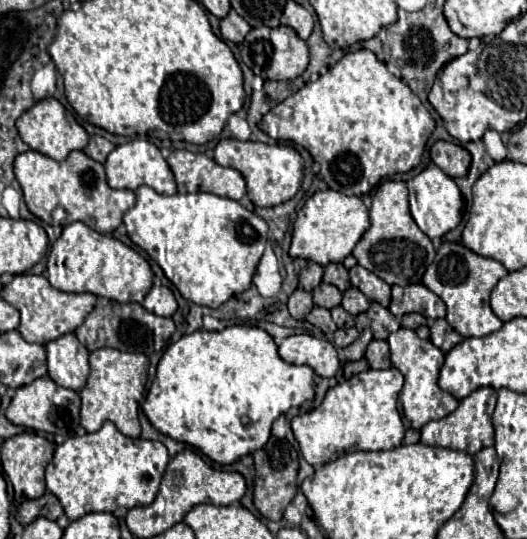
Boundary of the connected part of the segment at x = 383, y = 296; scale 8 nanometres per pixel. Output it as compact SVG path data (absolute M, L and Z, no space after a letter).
M359 264L353 266L349 270L349 274L351 274L351 284L355 288L359 288L371 302L379 302L381 306L389 306L389 302L391 302L391 286L385 280L381 280L379 276L375 276L373 272L365 270Z

